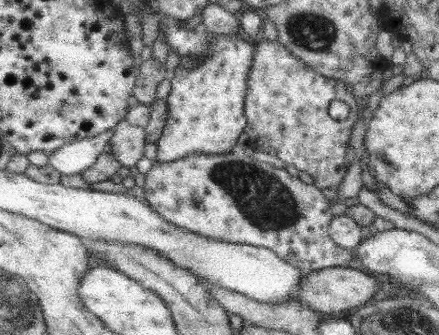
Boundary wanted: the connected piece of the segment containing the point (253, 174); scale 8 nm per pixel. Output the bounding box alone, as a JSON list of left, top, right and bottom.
[144,152,357,274]

